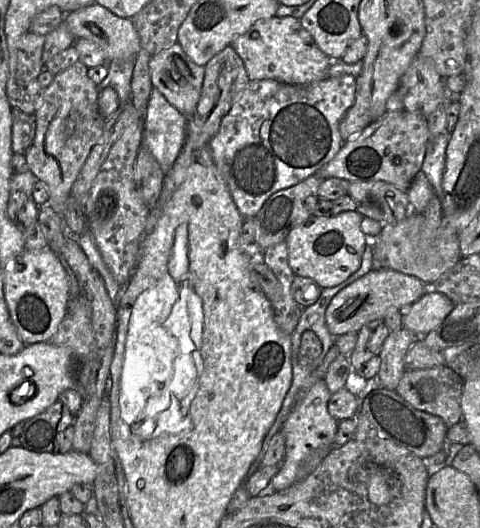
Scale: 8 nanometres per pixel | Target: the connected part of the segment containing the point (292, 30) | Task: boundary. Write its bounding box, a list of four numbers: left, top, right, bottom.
[231,16,332,85]

